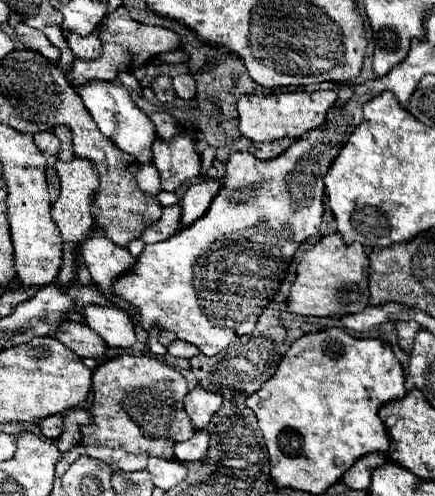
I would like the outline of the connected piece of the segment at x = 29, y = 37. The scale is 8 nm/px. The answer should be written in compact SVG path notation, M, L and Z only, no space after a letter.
M20 23L20 25L16 27L16 37L18 37L18 41L20 41L26 49L38 51L38 53L42 53L46 59L50 59L50 61L56 61L56 59L58 59L58 49L56 49L54 45L50 45L48 37L46 37L42 31Z

